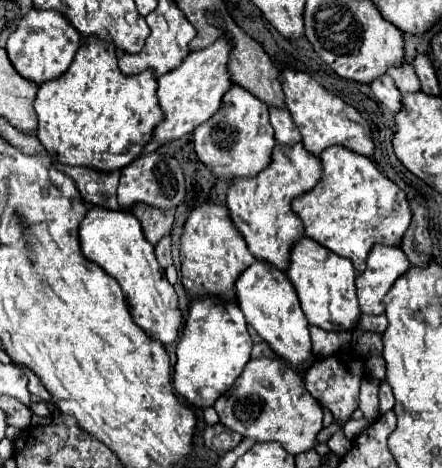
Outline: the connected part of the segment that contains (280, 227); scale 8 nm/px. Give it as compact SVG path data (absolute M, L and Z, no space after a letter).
M276 143L272 151L272 163L254 177L234 177L228 189L226 205L236 229L244 235L250 253L256 259L268 261L274 267L286 271L290 263L292 245L304 235L302 219L292 211L292 199L310 191L322 177L320 157L306 151L302 143L284 145Z

